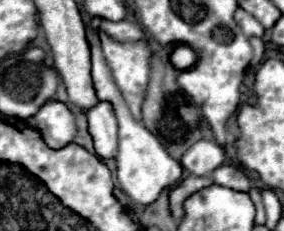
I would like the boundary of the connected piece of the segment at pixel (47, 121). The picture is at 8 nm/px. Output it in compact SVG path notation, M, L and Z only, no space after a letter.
M49 101L39 109L35 119L37 119L37 131L43 135L43 141L49 147L61 149L73 143L77 133L75 117L63 103Z

